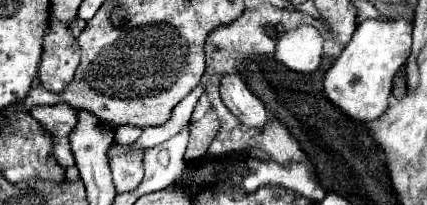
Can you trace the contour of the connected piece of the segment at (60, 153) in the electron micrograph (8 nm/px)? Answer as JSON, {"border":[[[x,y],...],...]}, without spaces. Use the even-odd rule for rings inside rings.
{"border":[[[57,104],[57,106],[33,106],[29,110],[51,134],[53,134],[53,156],[57,162],[67,168],[73,166],[73,154],[69,148],[69,132],[75,126],[77,110],[73,110],[67,104]]]}

